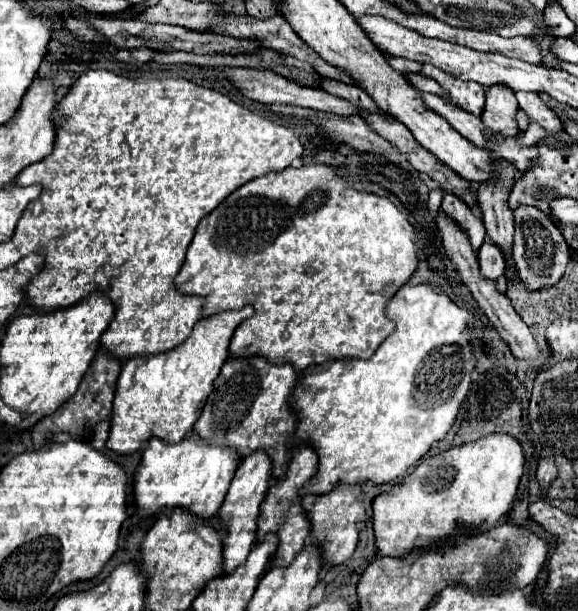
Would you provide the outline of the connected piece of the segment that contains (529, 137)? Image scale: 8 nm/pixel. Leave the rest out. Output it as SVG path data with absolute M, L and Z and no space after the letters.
M532 123L532 125L524 131L522 141L526 141L526 145L536 145L544 135L546 135L546 129L542 129L540 125L534 125L534 123Z

